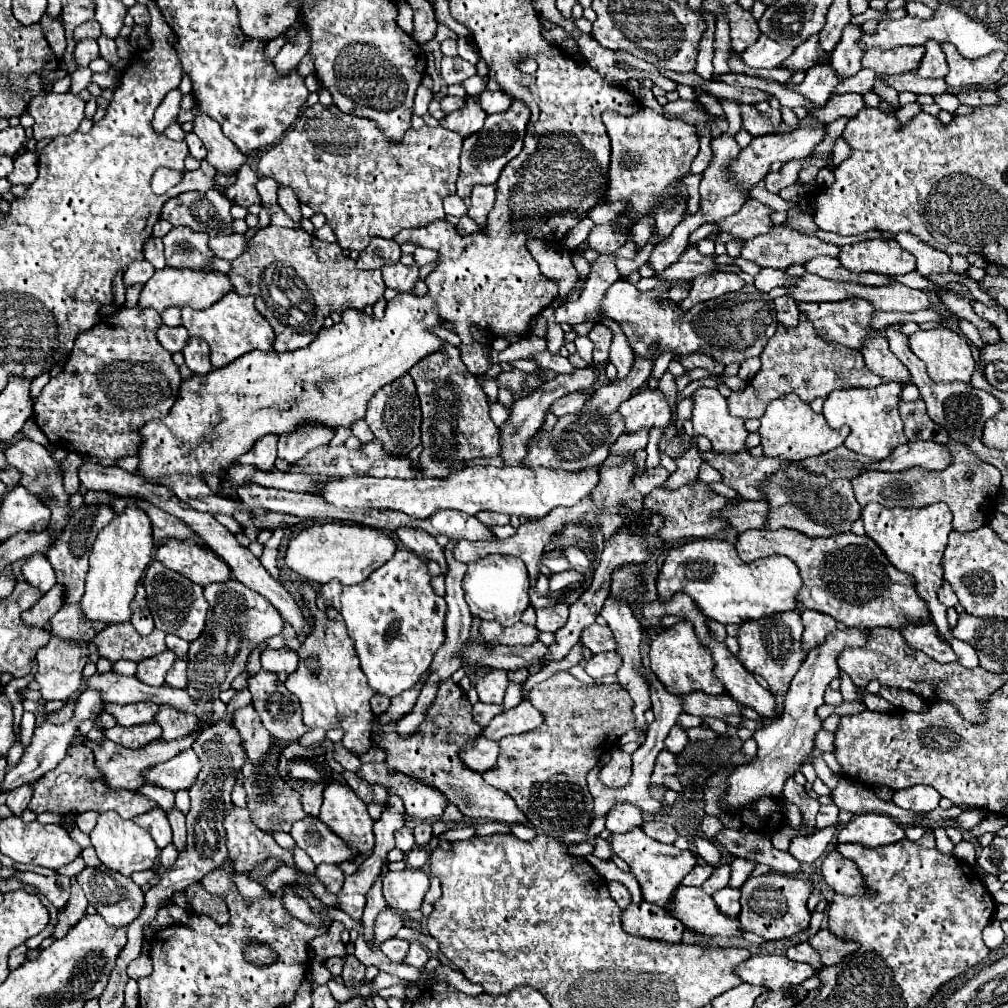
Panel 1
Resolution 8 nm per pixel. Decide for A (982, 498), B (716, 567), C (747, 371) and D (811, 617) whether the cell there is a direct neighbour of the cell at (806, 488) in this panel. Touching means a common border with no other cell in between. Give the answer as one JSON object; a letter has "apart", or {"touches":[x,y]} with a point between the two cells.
{"A":{"touches":[854,496]},"B":"apart","C":"apart","D":"apart"}

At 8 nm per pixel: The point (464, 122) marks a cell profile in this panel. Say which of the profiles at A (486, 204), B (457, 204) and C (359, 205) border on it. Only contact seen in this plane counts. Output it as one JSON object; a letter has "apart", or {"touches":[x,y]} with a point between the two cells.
{"A":"apart","B":"apart","C":{"touches":[451,130]}}

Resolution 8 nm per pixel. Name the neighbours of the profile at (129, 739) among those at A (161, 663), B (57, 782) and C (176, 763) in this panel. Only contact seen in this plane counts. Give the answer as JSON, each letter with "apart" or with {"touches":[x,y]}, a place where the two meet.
{"A":"apart","B":"apart","C":"apart"}

